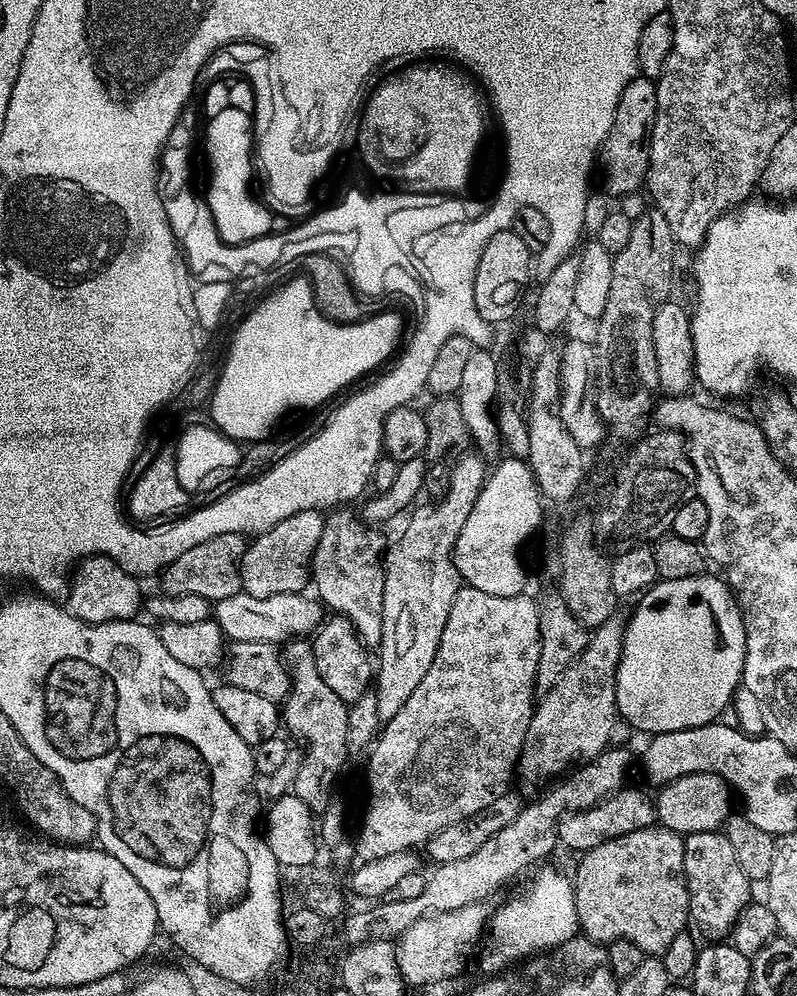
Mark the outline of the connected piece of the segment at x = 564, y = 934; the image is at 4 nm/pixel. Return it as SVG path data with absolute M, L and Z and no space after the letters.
M548 866L537 867L531 873L532 881L517 896L510 897L497 912L495 909L491 913L490 931L486 936L489 939L488 949L480 960L484 974L499 973L525 958L556 948L577 935L580 919L571 879L567 875L564 877L556 868L544 867Z

